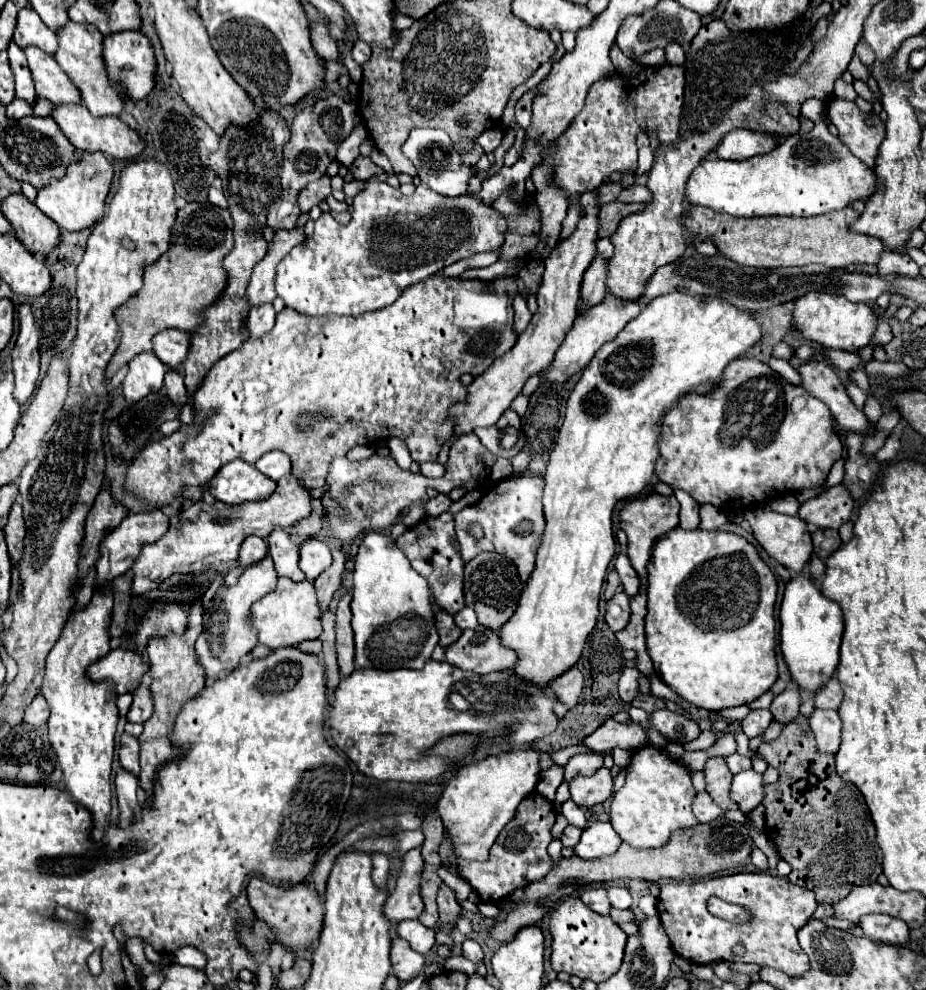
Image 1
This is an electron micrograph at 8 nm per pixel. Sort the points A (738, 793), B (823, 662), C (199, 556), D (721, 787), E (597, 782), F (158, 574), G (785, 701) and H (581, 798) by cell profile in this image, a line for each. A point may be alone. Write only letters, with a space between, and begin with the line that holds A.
A
B
C F
D
E H
G

